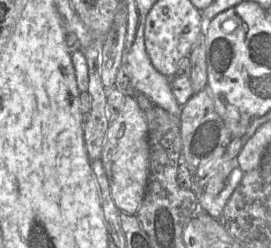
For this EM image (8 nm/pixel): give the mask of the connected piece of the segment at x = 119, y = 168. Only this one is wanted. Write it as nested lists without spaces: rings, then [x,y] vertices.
[[[124,95],[116,118],[108,126],[100,160],[119,213],[136,215],[149,179],[149,145],[146,120],[131,95]]]

